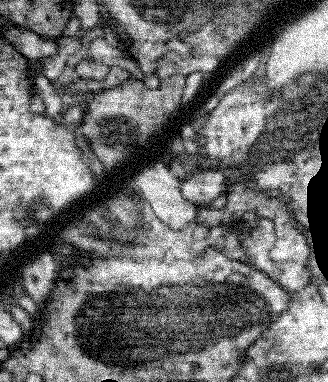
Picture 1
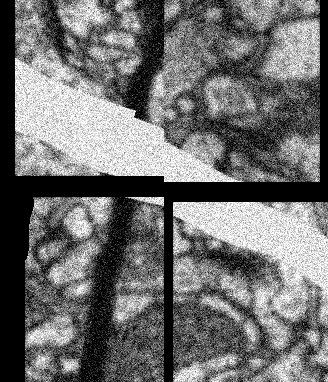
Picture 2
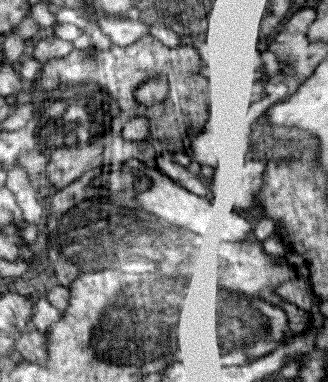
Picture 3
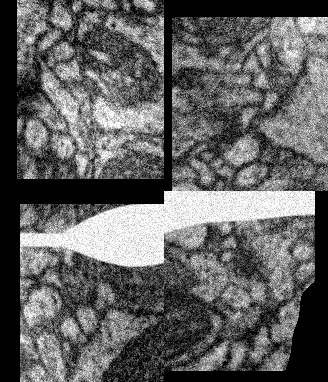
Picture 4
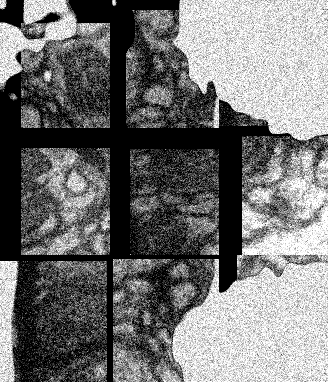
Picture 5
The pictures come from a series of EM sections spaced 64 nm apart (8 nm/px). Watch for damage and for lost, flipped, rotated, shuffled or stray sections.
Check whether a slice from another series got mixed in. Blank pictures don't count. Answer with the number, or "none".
none

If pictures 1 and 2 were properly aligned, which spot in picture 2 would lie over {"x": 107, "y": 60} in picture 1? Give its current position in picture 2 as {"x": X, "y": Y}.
{"x": 136, "y": 29}

